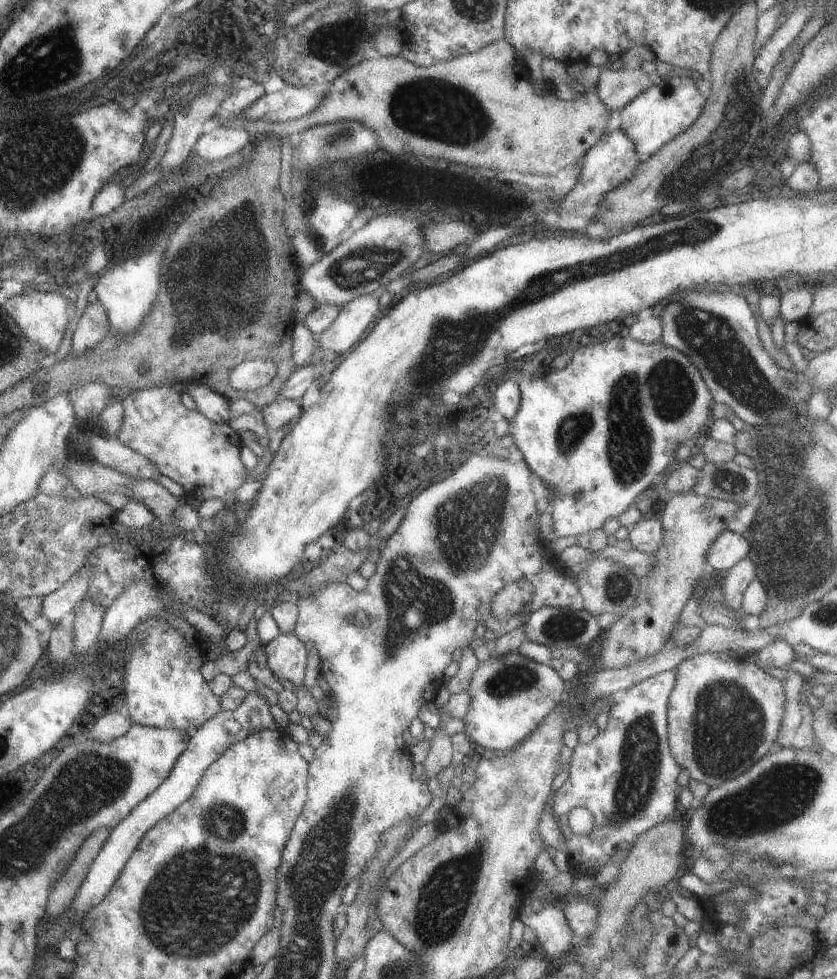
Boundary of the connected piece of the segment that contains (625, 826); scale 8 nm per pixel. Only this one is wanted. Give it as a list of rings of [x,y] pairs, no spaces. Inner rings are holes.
[[[674,670],[661,671],[655,673],[651,677],[647,677],[630,687],[627,687],[623,692],[616,698],[615,704],[610,708],[606,714],[606,724],[603,730],[599,731],[597,735],[588,744],[577,743],[572,749],[572,755],[570,756],[570,766],[568,768],[567,779],[553,792],[551,800],[551,812],[556,818],[558,827],[560,828],[562,837],[564,838],[564,854],[566,855],[567,868],[568,870],[582,873],[583,876],[587,875],[592,877],[610,858],[615,852],[620,850],[629,850],[635,839],[640,834],[643,834],[646,830],[649,830],[652,826],[665,822],[669,819],[675,819],[681,811],[678,805],[678,792],[679,786],[675,780],[677,780],[677,774],[679,774],[680,766],[677,761],[673,758],[673,755],[669,752],[668,744],[666,741],[666,710],[667,710],[667,697],[672,689],[674,683]],[[581,807],[587,809],[591,816],[593,816],[593,828],[585,834],[575,834],[571,832],[571,829],[567,824],[567,815],[572,808]]]

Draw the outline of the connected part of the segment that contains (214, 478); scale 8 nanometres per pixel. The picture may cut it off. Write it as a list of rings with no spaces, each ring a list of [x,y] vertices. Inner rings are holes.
[[[167,386],[131,391],[122,399],[121,424],[115,438],[147,458],[159,475],[180,484],[184,496],[200,501],[217,498],[229,508],[235,491],[249,474],[239,458],[243,446],[240,436],[227,422],[216,423],[197,410],[183,408],[179,398],[179,392]]]

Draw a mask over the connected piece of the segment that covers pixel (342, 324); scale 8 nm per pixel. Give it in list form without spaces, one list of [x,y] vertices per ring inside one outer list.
[[[378,292],[367,293],[341,306],[335,320],[322,333],[314,335],[319,350],[332,348],[340,355],[349,350],[379,315],[377,299]]]

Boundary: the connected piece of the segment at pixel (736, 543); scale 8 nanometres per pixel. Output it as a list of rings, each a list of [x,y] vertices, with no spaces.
[[[725,529],[709,545],[706,563],[717,572],[724,572],[742,558],[747,557],[749,541],[740,534]]]

